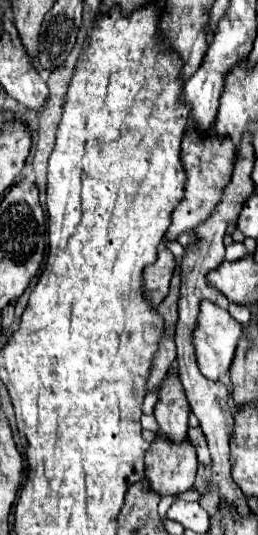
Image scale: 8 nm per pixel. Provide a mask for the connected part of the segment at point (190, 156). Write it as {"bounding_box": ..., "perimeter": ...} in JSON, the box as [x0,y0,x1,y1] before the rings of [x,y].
{"bounding_box":[165,126,233,242],"perimeter":[[[189,126],[185,130],[183,136],[183,144],[181,144],[181,162],[183,162],[183,170],[187,174],[187,182],[185,182],[185,196],[181,200],[181,204],[175,208],[173,212],[173,224],[169,226],[165,240],[167,242],[175,242],[183,232],[193,232],[197,226],[201,226],[217,208],[217,204],[221,202],[223,190],[231,178],[231,170],[233,170],[233,144],[231,140],[221,140],[215,136],[215,132],[211,130],[209,136],[199,138],[197,132]]]}

